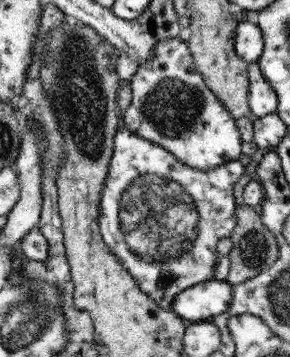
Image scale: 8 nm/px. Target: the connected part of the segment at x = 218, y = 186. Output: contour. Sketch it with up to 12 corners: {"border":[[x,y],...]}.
{"border":[[116,135],[102,236],[162,308],[214,278],[238,159]]}

